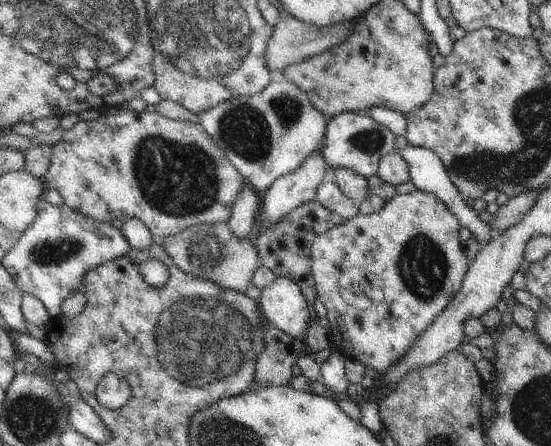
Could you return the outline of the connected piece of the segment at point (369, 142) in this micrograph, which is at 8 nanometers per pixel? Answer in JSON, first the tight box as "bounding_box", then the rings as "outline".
{"bounding_box":[319,112,396,179],"outline":[[[342,112],[329,119],[321,142],[324,144],[319,145],[322,146],[320,154],[324,156],[326,168],[348,168],[366,179],[377,175],[380,160],[396,150],[396,136],[386,126],[375,122],[368,114],[357,112]]]}

